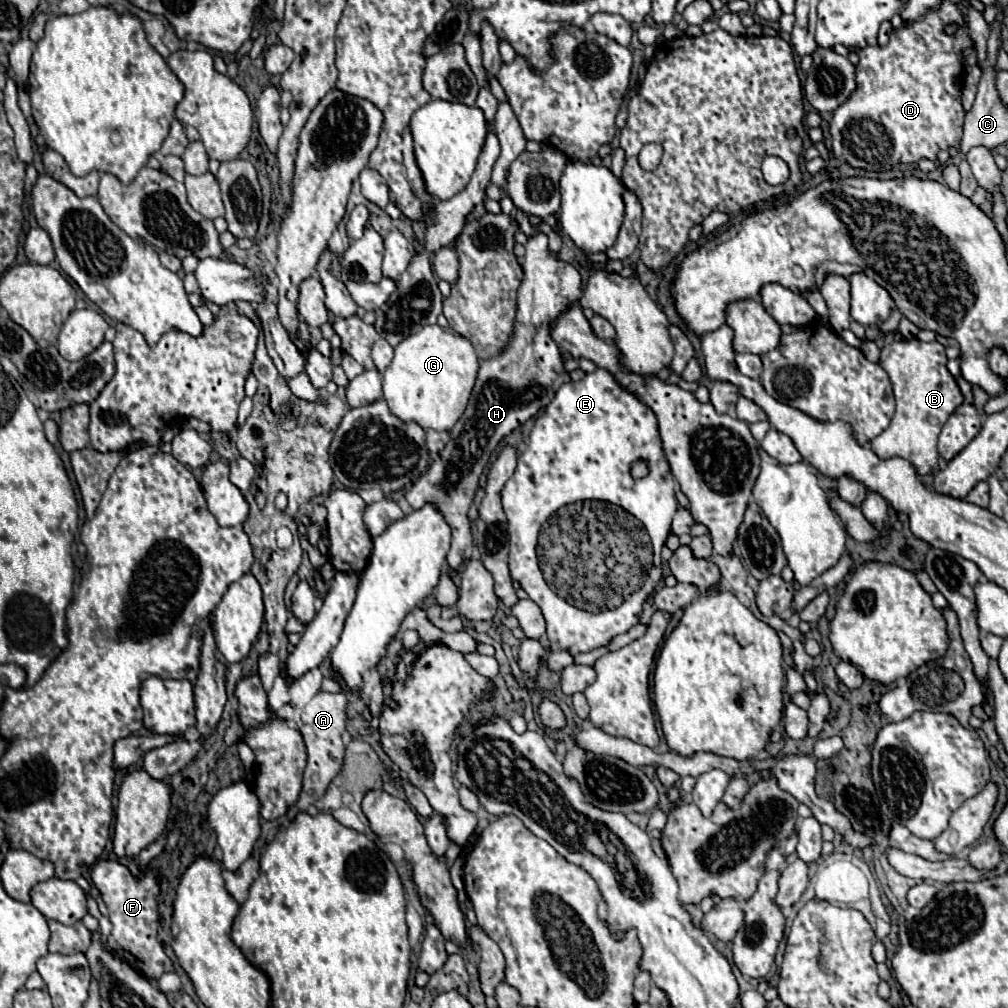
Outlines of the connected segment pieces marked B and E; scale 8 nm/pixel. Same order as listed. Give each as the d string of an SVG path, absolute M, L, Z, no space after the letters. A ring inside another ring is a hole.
M893 341L891 345L885 345L881 349L879 363L893 383L897 409L891 419L891 425L871 441L875 455L881 459L903 457L915 465L919 475L935 473L939 469L941 459L937 449L939 433L947 417L955 411L957 405L963 403L963 393L945 365L945 347L939 341Z
M601 367L587 373L581 381L563 383L553 401L535 419L531 443L527 443L525 453L519 455L517 469L503 487L501 497L511 545L509 571L521 589L525 589L525 593L539 605L547 621L551 651L567 649L571 655L591 651L639 623L643 601L655 591L657 583L663 578L661 547L671 533L671 519L677 511L677 499L675 477L663 451L657 417L635 393L621 387L613 373ZM639 457L647 459L649 463L649 475L645 479L633 479L629 473L631 463ZM585 499L599 499L613 505L623 505L623 509L631 509L631 513L643 521L647 533L651 533L651 543L655 549L655 566L647 571L643 589L623 601L621 607L603 613L587 613L567 605L567 601L561 597L555 597L555 593L543 581L539 568L536 546L543 521L547 521L555 509L561 509L571 501Z

